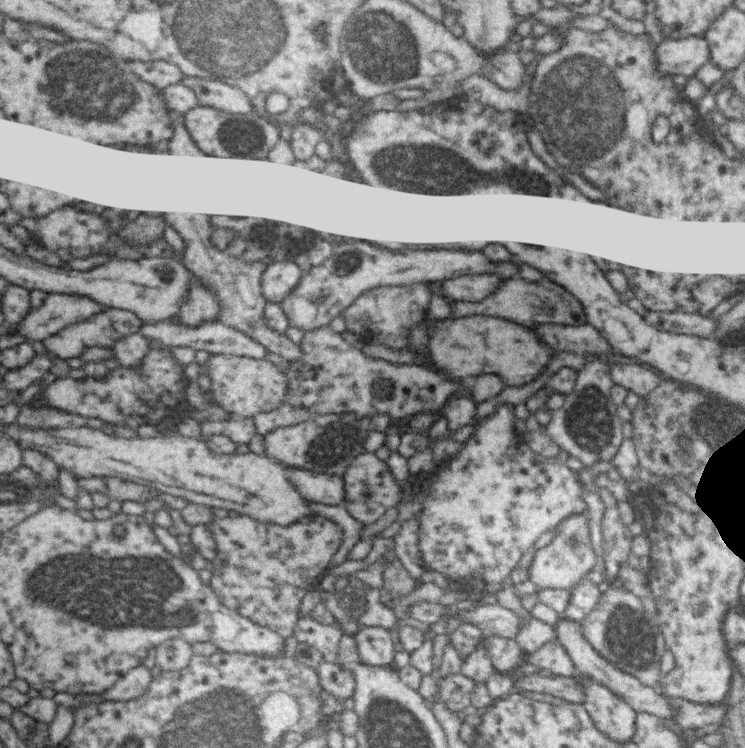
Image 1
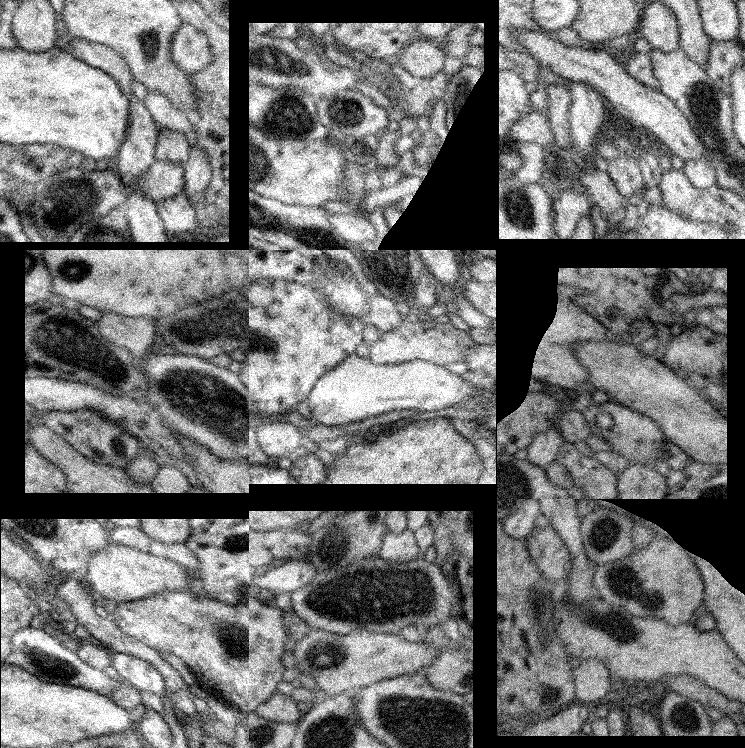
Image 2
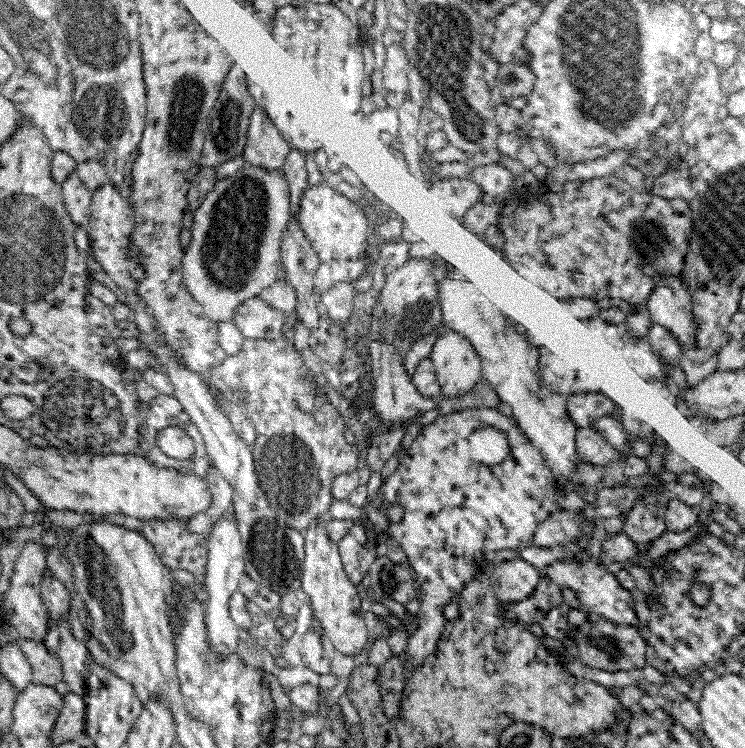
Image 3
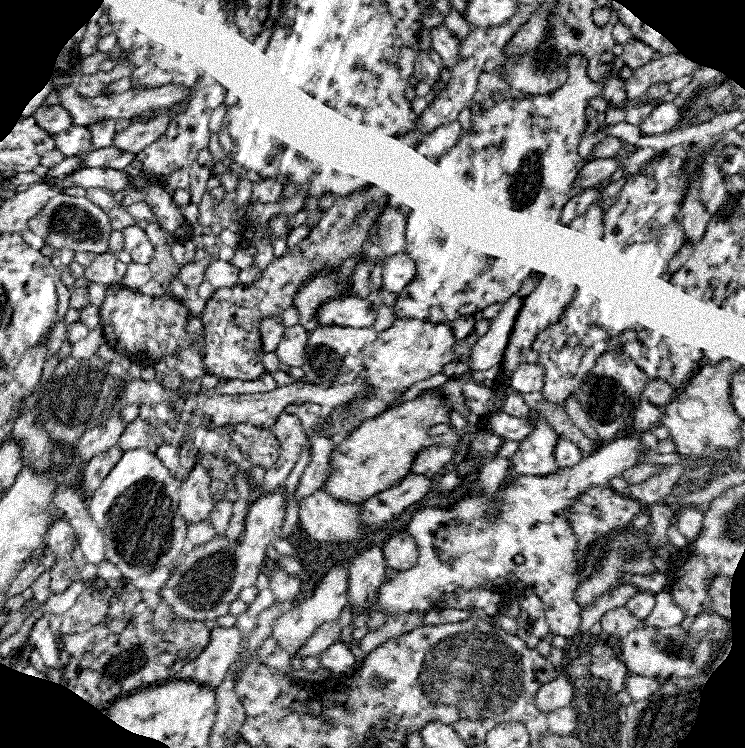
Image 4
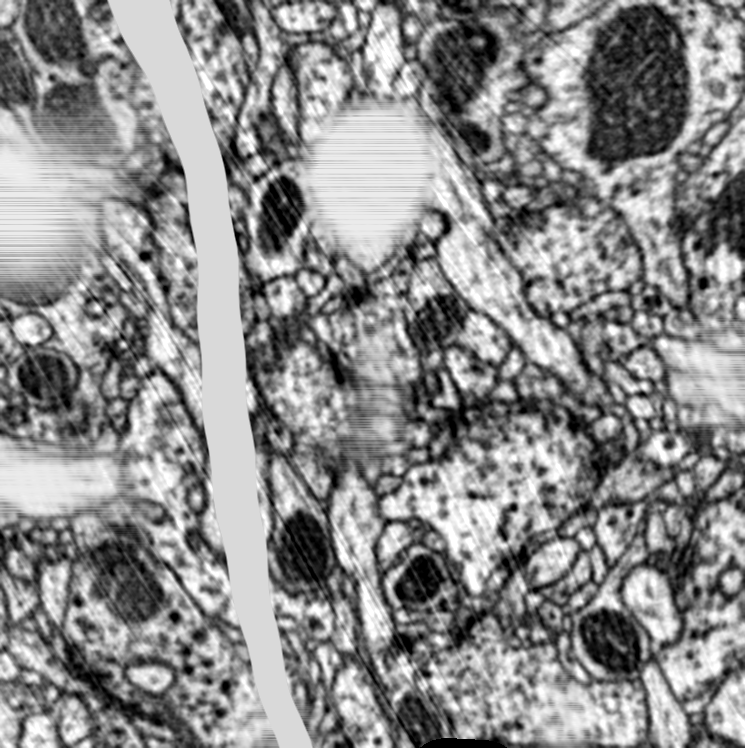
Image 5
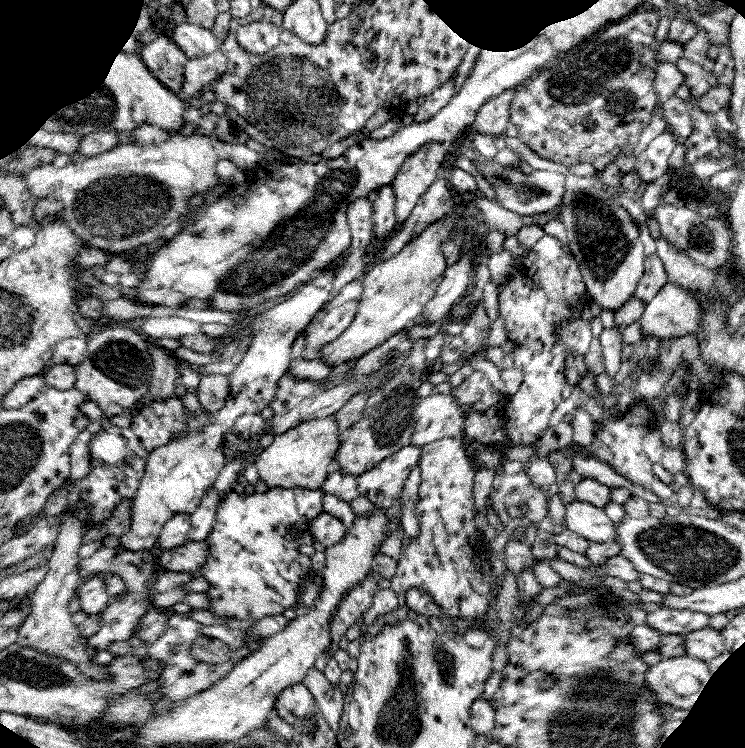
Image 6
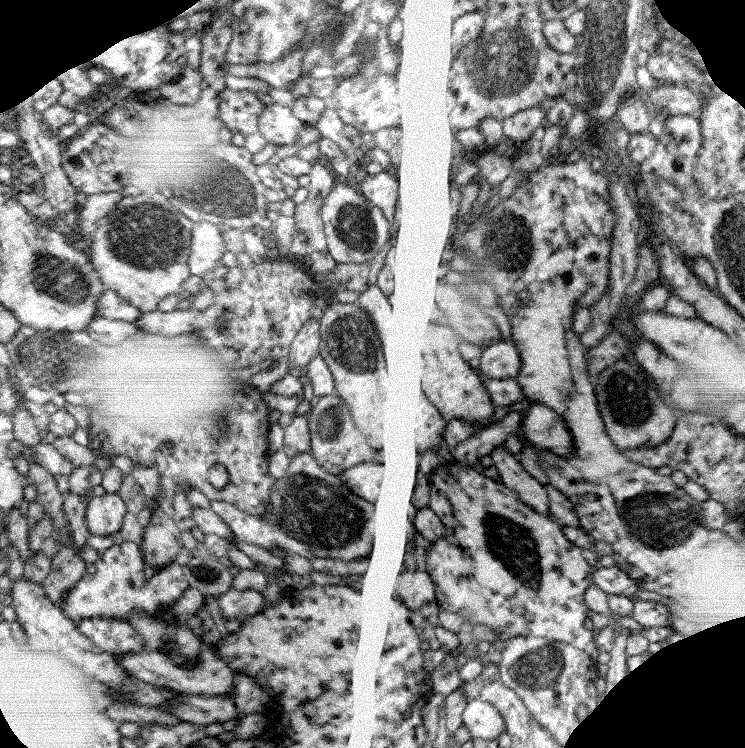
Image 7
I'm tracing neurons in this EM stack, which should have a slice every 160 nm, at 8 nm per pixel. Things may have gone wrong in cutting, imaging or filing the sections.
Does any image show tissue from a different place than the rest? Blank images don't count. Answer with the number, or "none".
2

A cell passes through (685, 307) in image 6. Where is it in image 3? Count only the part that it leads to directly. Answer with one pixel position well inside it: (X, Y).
(649, 736)

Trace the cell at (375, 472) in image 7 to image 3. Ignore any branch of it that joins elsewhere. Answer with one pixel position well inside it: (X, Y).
(456, 363)

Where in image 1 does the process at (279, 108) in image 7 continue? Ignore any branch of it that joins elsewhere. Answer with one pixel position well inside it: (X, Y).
(547, 301)

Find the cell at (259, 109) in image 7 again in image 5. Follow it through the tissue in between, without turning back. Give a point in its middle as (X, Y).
(235, 717)

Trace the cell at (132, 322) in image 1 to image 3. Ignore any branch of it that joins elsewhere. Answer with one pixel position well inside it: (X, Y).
(320, 49)

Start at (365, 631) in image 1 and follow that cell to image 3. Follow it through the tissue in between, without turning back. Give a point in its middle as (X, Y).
(582, 409)

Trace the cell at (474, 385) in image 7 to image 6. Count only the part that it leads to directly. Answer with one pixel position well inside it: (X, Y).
(396, 292)

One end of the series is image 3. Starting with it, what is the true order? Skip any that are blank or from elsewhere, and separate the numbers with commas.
3, 5, 1, 6, 4, 7

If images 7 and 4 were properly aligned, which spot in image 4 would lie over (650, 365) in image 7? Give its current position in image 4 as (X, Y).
(626, 431)

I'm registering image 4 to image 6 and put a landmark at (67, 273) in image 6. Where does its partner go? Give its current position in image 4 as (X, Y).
(656, 488)

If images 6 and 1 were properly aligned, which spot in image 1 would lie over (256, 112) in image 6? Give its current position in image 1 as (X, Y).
(548, 76)

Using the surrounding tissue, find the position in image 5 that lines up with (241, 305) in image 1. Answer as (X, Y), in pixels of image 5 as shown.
(295, 247)

